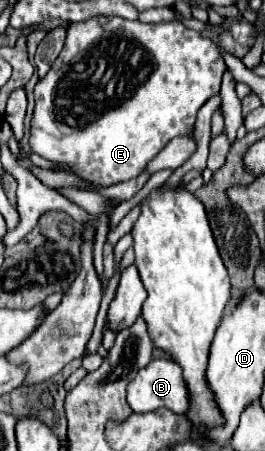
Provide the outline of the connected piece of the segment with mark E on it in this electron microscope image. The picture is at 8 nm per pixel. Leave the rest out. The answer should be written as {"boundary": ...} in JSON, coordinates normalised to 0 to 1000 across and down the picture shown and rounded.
{"boundary":[[[362,35],[347,44],[302,49],[302,53],[257,53],[249,62],[249,98],[226,115],[226,124],[211,129],[211,137],[196,142],[189,160],[174,164],[166,177],[151,177],[136,186],[128,213],[136,213],[136,235],[128,235],[128,257],[113,271],[113,333],[189,359],[204,359],[204,381],[257,381],[294,390],[302,399],[332,404],[355,417],[400,417],[400,412],[430,412],[475,399],[513,395],[551,368],[558,359],[649,310],[672,302],[702,302],[709,293],[732,288],[732,271],[740,271],[740,248],[755,244],[755,235],[800,217],[808,208],[830,204],[830,177],[838,164],[853,155],[845,129],[830,106],[785,89],[762,84],[755,71],[702,62],[687,49],[604,49],[604,53],[536,53],[521,44],[468,44],[468,40],[392,40],[392,35]]]}

